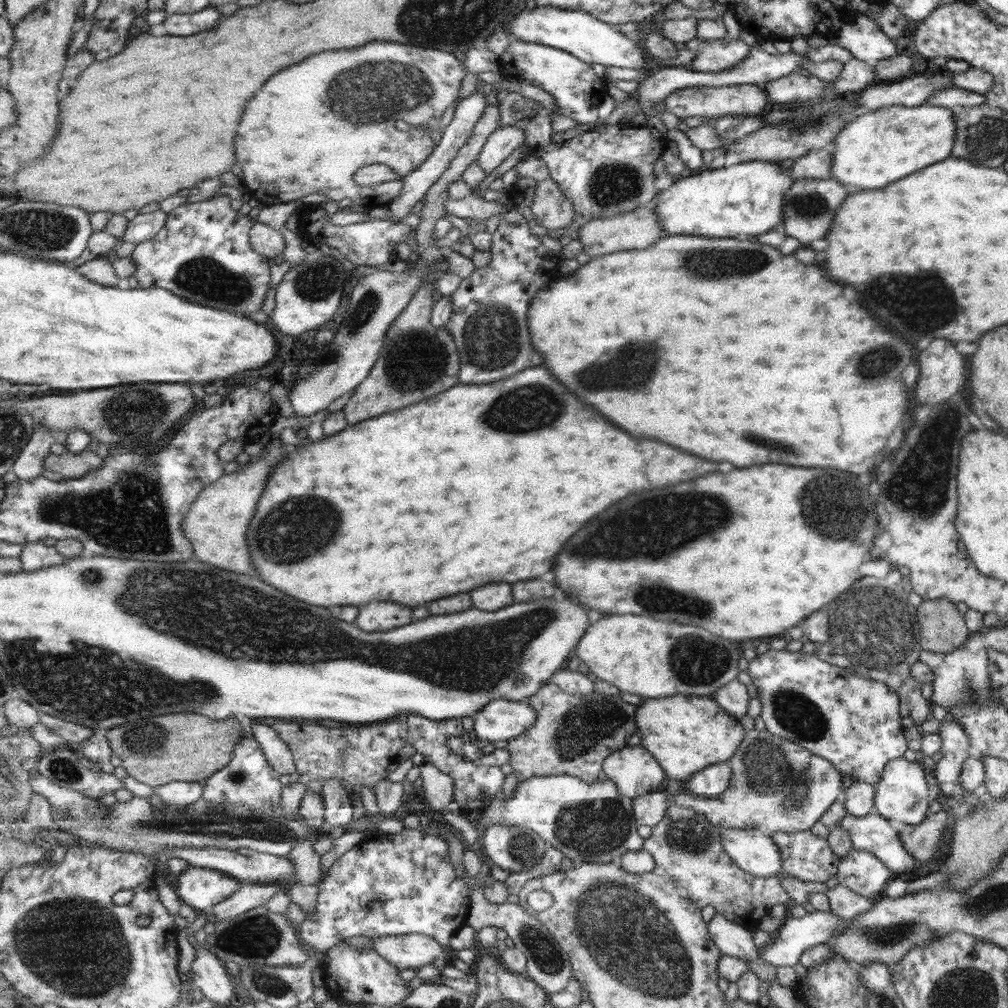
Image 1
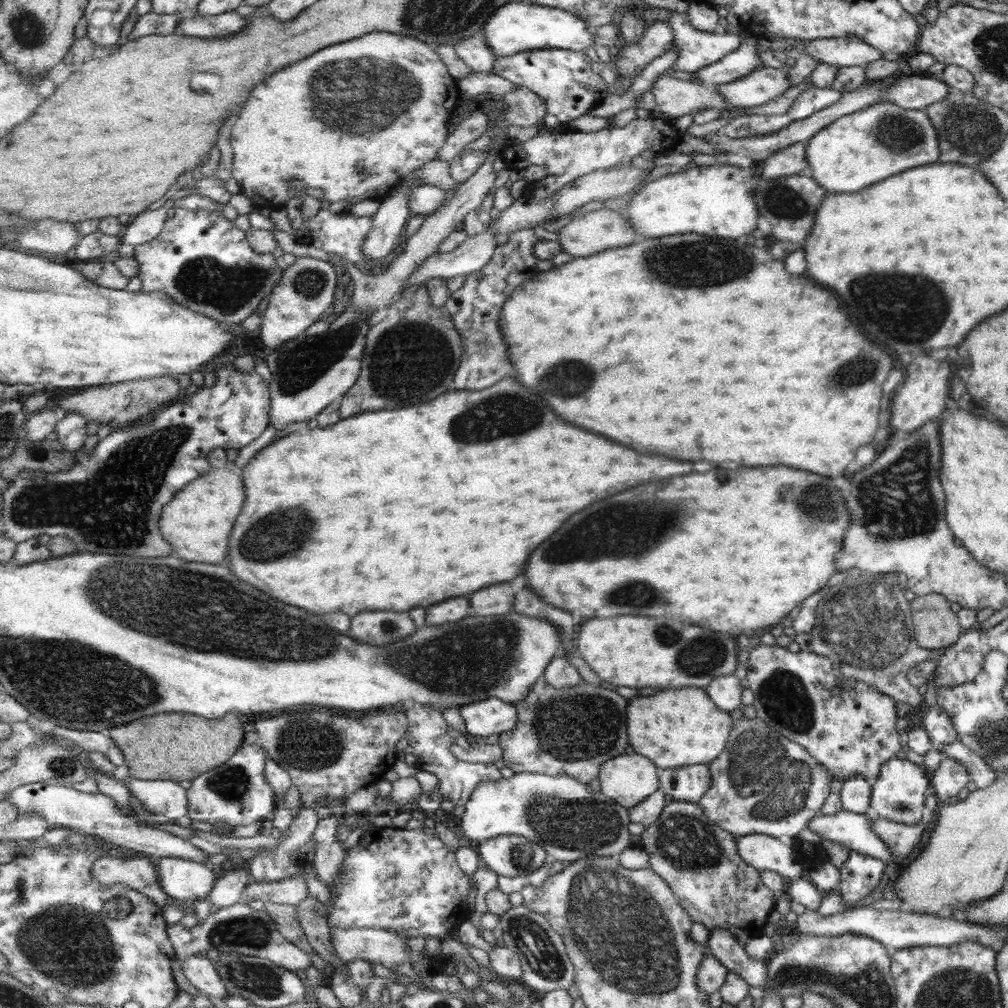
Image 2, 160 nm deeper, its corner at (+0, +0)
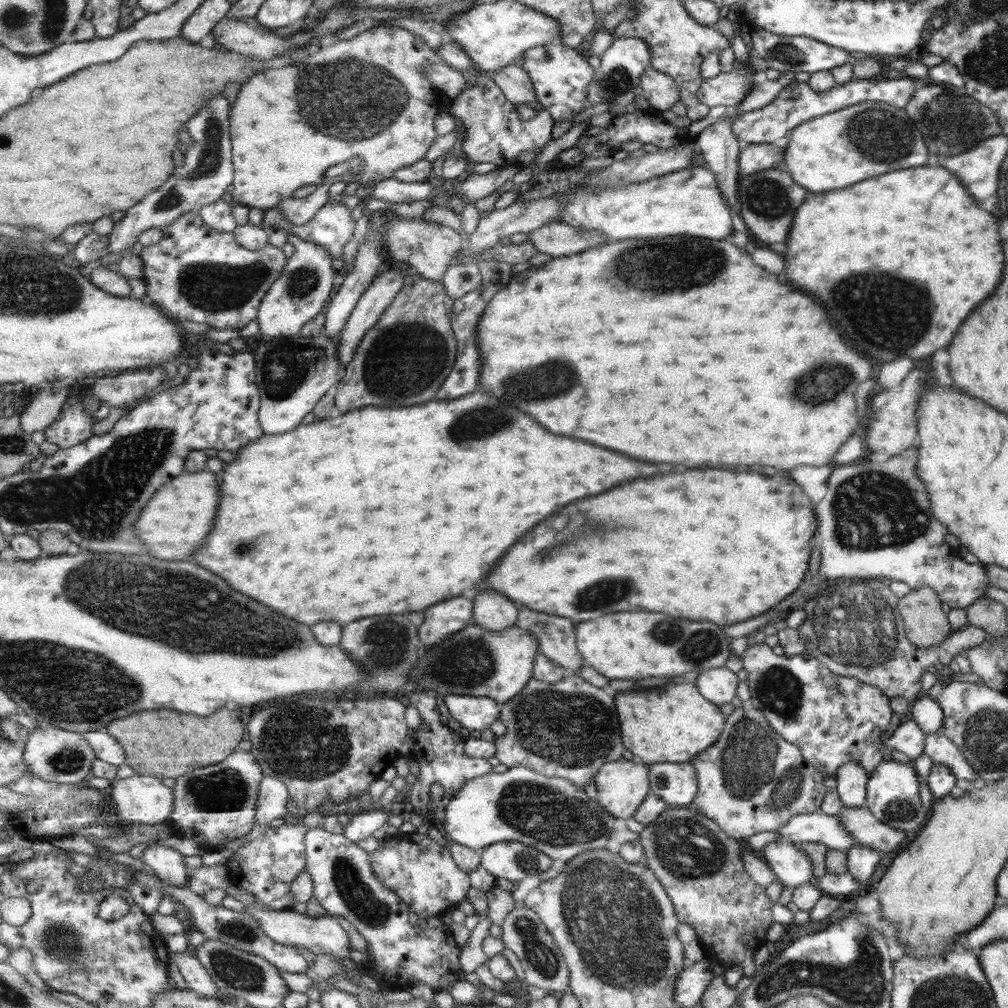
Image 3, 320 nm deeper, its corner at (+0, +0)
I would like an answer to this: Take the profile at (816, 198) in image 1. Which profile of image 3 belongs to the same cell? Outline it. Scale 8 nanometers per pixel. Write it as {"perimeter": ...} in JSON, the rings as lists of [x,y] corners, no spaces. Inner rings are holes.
{"perimeter":[[[784,166],[755,171],[753,174],[739,174],[736,184],[739,211],[737,214],[743,219],[750,237],[761,242],[785,242],[789,234],[790,222],[793,214],[803,202],[808,190],[792,181]]]}

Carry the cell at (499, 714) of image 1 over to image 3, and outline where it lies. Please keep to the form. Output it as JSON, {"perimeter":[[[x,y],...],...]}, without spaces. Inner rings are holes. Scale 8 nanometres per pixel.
{"perimeter":[[[449,694],[444,702],[453,719],[469,732],[490,729],[501,718],[501,706],[493,698]]]}

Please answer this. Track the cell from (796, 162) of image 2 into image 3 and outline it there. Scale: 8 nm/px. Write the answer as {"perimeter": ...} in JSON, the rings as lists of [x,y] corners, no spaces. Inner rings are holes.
{"perimeter":[[[773,143],[750,144],[740,149],[737,155],[738,172],[741,175],[753,174],[755,171],[781,167],[784,148]]]}

